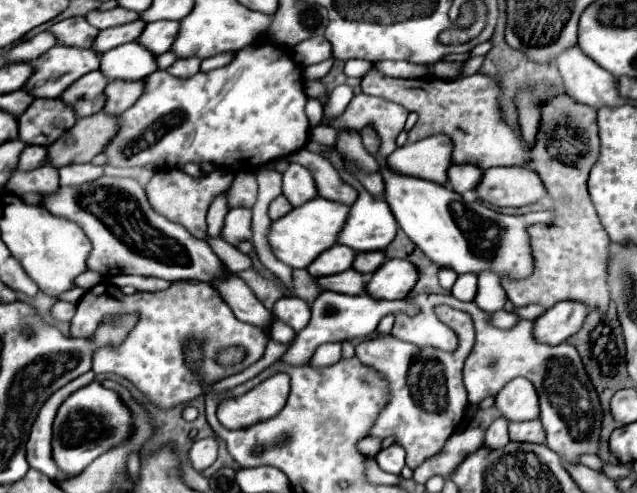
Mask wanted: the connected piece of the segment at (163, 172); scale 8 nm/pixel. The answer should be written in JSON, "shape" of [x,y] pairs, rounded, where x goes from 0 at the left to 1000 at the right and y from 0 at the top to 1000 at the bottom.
{"shape":[[[251,343],[229,375],[232,408],[239,412],[239,424],[261,436],[264,444],[276,452],[289,452],[289,460],[311,485],[323,485],[323,428],[333,404],[345,391],[352,391],[367,367],[367,355],[355,343],[339,343],[317,359],[298,359],[295,351],[283,343]]]}

